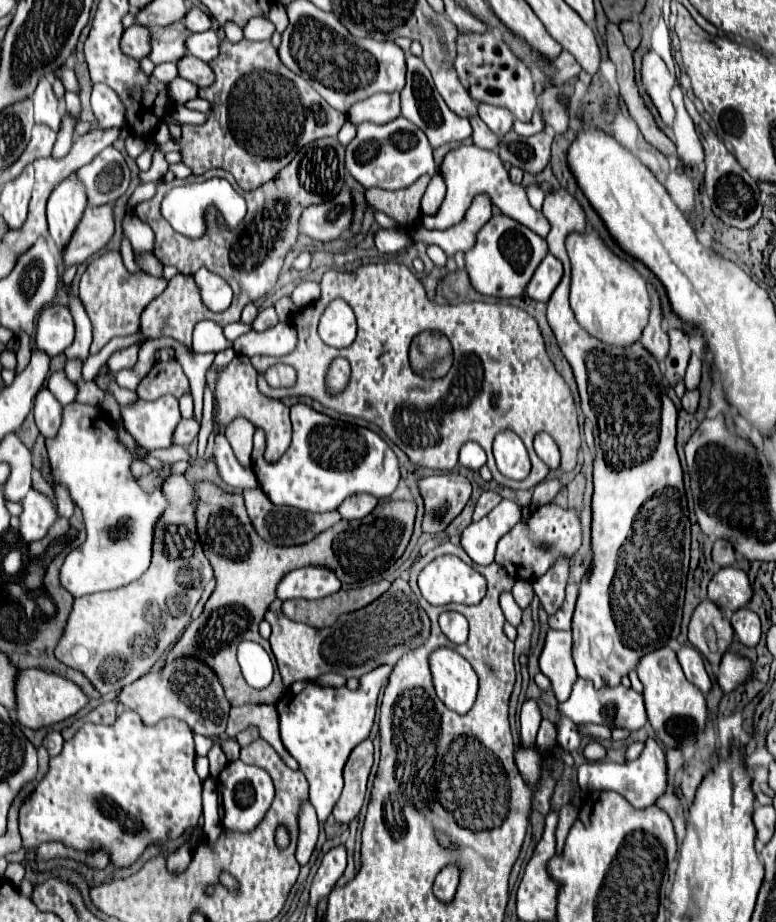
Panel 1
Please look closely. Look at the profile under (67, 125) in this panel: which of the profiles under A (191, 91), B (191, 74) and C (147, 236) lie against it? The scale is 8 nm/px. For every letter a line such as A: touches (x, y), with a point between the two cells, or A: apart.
A: apart
B: apart
C: apart

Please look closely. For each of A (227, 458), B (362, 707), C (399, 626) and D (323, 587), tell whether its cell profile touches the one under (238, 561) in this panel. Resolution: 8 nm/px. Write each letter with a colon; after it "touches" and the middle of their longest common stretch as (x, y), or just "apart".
A: touches (234, 490)
B: touches (280, 697)
C: touches (276, 662)
D: touches (304, 567)

